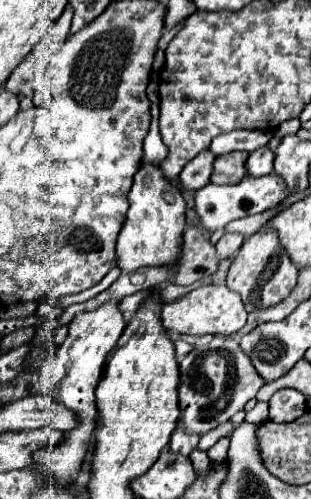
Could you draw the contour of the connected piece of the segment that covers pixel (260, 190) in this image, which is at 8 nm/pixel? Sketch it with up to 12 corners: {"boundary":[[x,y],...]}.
{"boundary":[[276,173],[194,195],[202,227],[272,209],[286,197]]}

